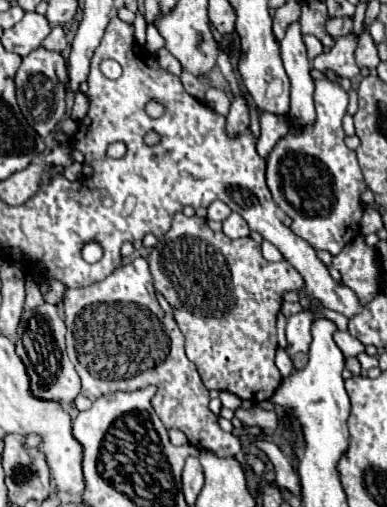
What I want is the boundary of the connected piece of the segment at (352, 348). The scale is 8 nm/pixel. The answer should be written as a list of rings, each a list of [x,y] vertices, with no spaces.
[[[336,332],[334,334],[334,340],[336,340],[336,344],[340,346],[340,350],[342,350],[342,354],[346,356],[346,358],[352,358],[352,356],[358,356],[360,352],[364,352],[366,348],[362,346],[362,342],[358,340],[358,338],[352,338],[348,332]]]

